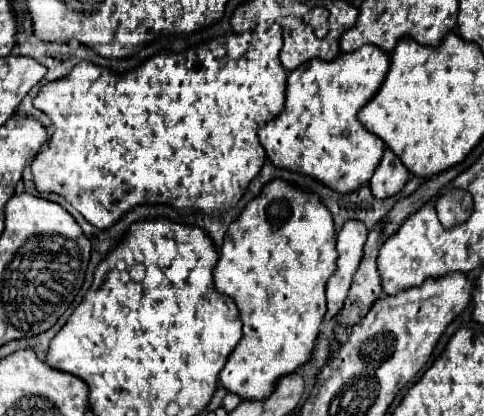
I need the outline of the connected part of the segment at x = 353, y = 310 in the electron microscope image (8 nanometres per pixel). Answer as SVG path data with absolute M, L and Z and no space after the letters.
M378 223L376 229L370 231L368 241L364 245L364 257L362 257L358 271L354 273L354 283L348 291L346 303L344 303L342 311L338 311L338 315L336 315L336 323L342 327L356 325L382 293L380 275L376 269L378 247L382 245L382 229L380 227L382 227L382 223Z

